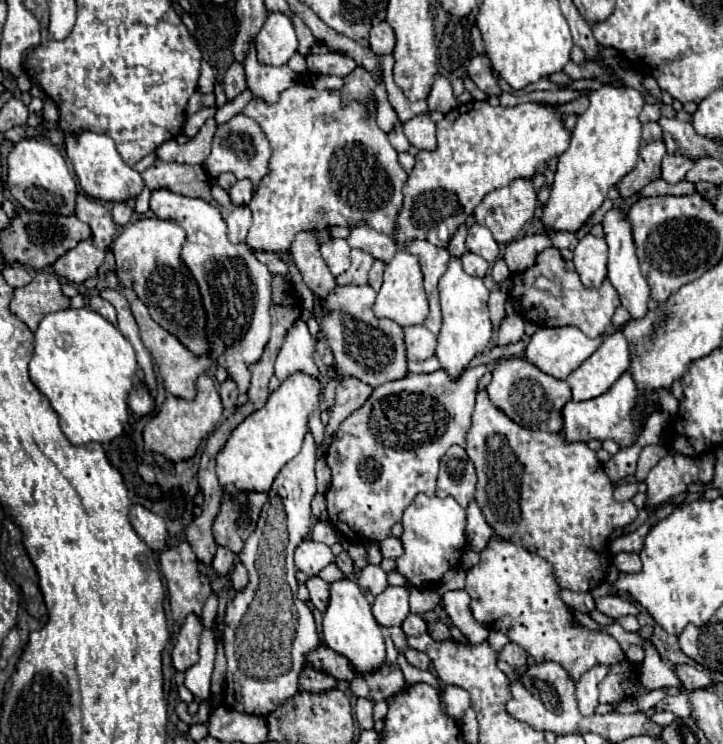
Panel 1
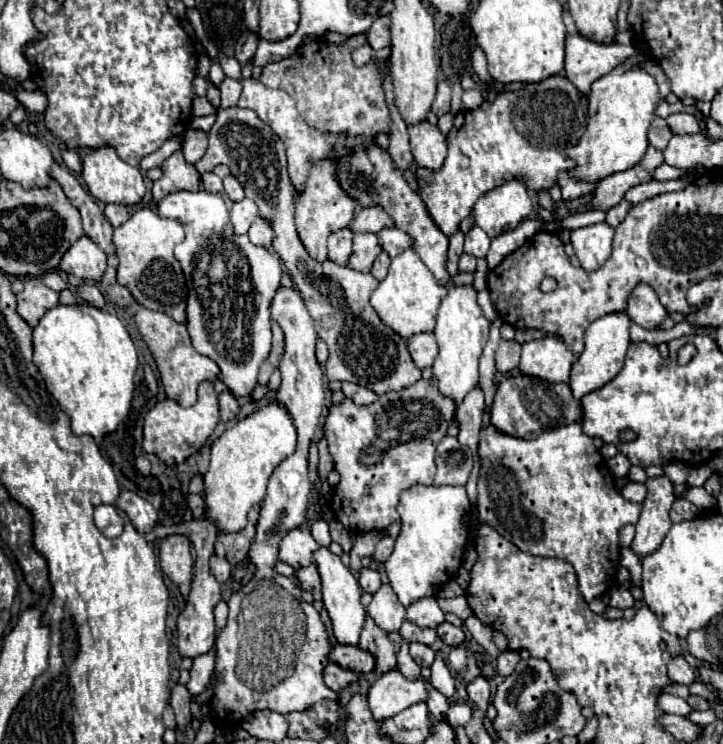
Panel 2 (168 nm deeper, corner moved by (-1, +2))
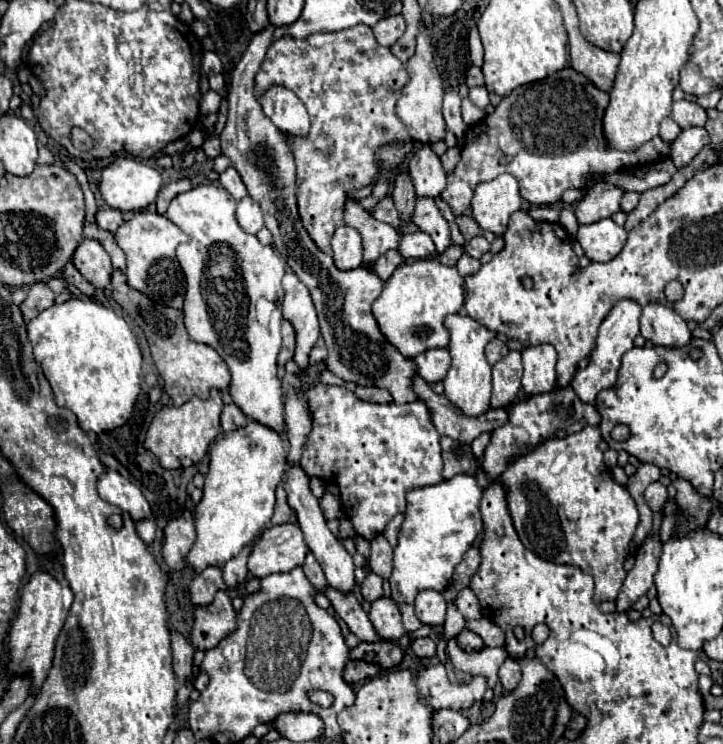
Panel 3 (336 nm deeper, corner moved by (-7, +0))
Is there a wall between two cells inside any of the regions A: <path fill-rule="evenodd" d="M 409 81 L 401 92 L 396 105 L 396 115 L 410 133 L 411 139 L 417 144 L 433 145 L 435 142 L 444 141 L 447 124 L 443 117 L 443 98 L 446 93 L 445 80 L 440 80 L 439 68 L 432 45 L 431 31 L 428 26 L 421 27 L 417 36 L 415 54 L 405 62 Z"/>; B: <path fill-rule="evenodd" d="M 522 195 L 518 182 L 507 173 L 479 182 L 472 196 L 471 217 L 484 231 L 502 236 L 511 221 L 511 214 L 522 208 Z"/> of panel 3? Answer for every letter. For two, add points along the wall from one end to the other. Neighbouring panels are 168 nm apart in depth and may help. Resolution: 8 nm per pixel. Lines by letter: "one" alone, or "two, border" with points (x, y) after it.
A: one
B: one

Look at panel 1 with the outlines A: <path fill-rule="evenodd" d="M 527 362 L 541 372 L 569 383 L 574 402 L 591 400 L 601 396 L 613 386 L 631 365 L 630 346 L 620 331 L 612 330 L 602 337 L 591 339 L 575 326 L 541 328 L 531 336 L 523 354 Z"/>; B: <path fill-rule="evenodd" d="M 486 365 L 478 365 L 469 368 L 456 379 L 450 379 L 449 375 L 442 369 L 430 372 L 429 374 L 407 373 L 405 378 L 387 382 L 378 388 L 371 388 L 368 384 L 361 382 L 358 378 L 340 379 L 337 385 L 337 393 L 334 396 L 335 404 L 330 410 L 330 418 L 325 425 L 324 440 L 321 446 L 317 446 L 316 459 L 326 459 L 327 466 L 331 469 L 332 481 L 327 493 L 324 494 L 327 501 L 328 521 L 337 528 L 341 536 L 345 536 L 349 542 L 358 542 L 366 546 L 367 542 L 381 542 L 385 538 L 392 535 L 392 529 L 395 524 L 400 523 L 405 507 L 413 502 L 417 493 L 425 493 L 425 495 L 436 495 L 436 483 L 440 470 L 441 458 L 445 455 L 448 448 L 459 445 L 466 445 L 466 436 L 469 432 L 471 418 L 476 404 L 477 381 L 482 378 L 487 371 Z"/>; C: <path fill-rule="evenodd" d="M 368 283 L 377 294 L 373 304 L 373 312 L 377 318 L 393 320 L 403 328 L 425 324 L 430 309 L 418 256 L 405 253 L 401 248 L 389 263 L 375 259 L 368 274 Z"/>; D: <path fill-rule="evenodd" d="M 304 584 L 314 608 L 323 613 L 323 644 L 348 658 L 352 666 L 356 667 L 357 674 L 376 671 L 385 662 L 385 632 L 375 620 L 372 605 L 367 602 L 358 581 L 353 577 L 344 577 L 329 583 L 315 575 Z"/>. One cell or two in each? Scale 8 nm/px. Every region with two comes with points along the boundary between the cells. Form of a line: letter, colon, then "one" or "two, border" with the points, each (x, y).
A: two, border (602, 337), (596, 348), (566, 379)
B: two, border (374, 389), (368, 398), (336, 428), (325, 452), (326, 458)
C: two, border (386, 263), (380, 288), (376, 291)
D: two, border (330, 583), (328, 585), (328, 603), (324, 613)

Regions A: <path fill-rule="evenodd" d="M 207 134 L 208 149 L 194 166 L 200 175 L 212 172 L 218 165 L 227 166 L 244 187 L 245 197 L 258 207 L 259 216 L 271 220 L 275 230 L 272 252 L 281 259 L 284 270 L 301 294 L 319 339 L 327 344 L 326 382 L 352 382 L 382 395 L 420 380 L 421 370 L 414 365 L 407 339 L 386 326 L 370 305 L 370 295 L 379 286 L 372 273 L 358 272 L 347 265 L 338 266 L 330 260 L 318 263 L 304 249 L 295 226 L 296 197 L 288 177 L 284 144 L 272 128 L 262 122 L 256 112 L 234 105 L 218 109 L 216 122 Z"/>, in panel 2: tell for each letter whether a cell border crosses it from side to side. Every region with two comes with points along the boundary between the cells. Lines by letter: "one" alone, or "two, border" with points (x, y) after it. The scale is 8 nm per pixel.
A: one

